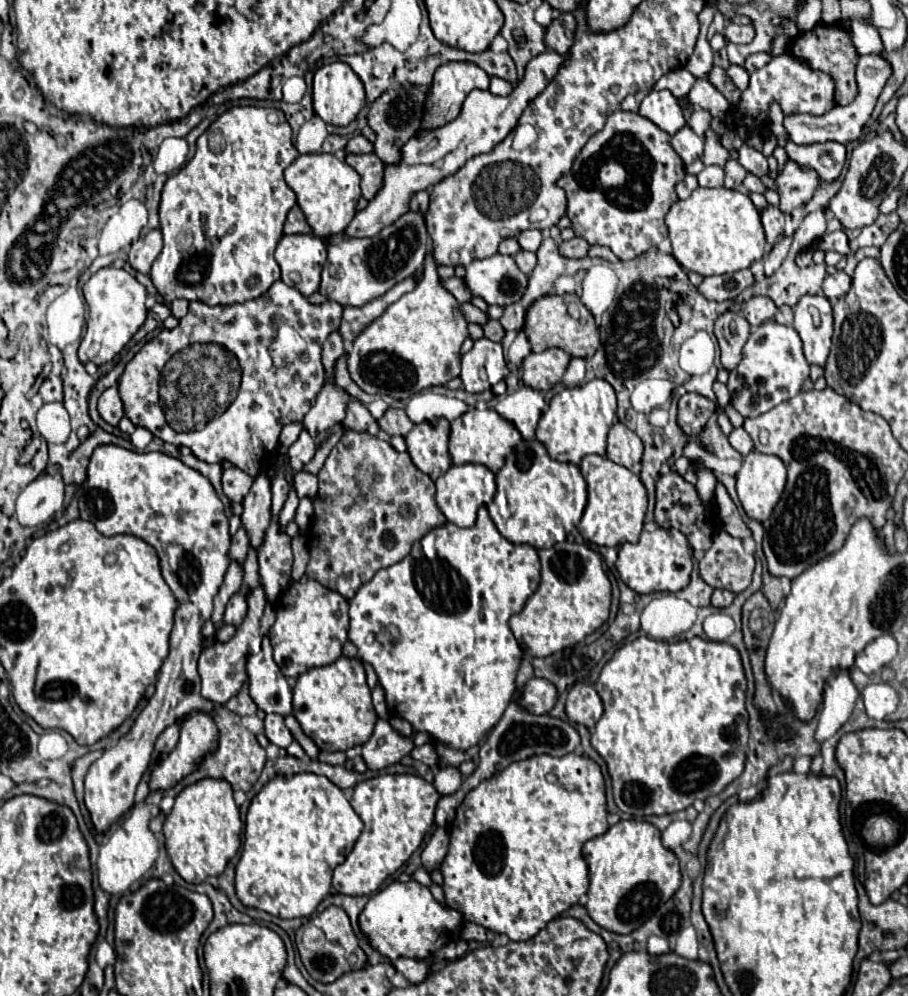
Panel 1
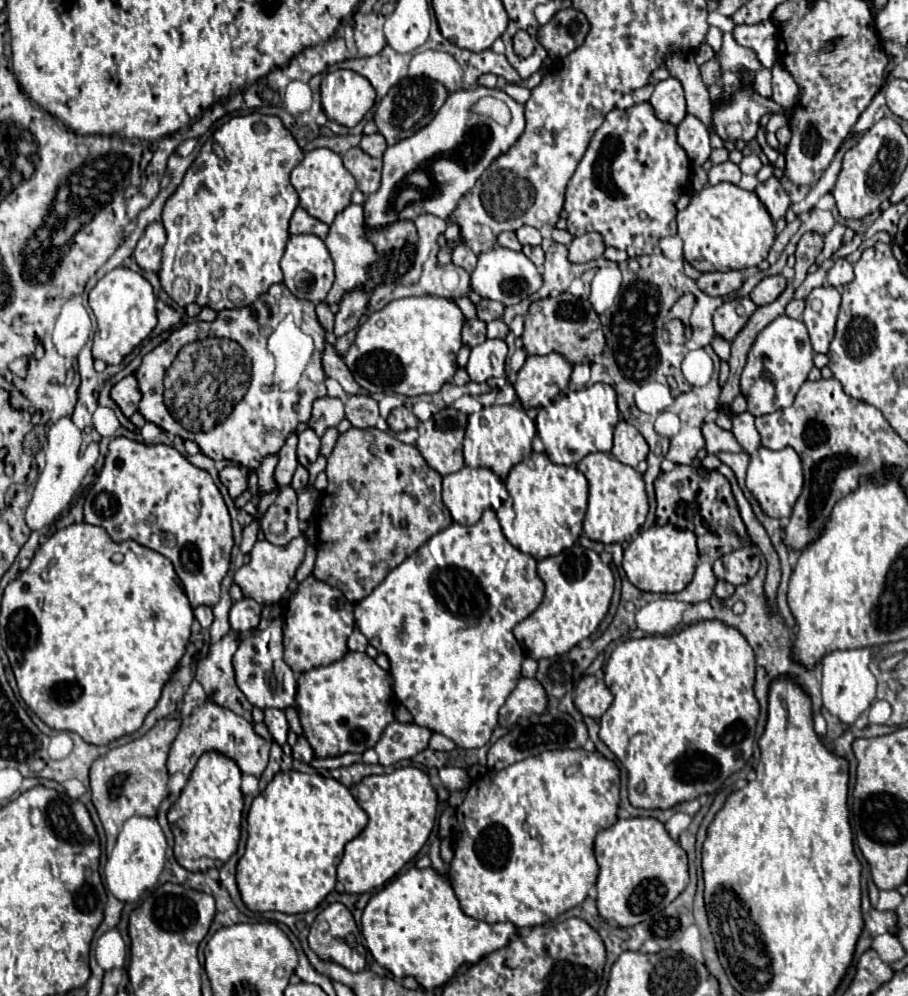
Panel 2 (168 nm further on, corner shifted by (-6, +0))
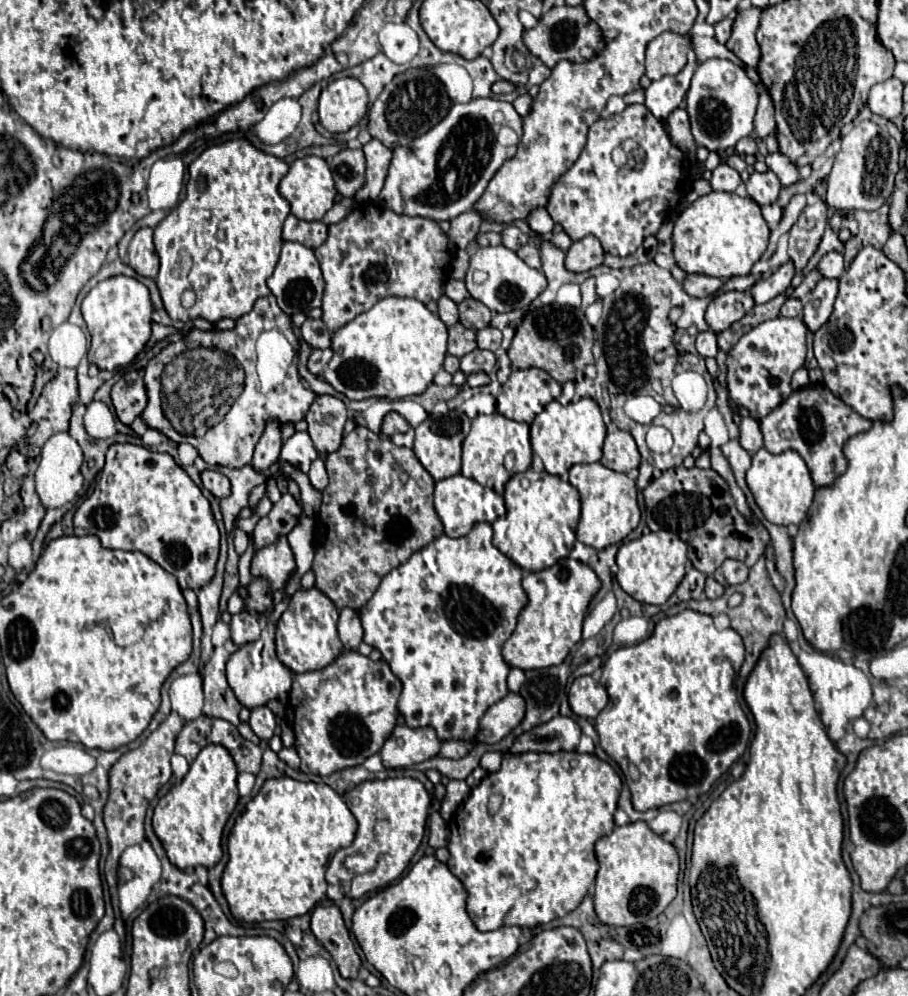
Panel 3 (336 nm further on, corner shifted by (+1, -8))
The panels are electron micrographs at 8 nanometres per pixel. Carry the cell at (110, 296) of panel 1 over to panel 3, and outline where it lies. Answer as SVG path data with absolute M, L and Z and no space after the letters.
M114 276L94 286L82 300L82 316L92 338L88 360L100 370L116 370L132 362L150 338L152 312L154 308L150 302L150 292L136 278Z

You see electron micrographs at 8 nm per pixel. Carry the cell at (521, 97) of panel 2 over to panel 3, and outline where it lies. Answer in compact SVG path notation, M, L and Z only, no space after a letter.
M522 94L522 96L518 96L516 100L514 100L514 108L516 108L516 112L520 114L520 116L528 116L528 112L530 112L530 108L532 108L532 96L530 94Z

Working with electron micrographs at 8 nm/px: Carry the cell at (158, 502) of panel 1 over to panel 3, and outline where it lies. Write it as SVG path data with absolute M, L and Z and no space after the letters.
M112 444L108 448L106 466L100 472L100 480L92 496L86 498L74 514L74 534L94 534L100 538L102 546L110 550L138 550L146 554L166 572L174 574L182 590L200 590L212 580L220 544L220 532L214 522L210 502L192 478L174 462L170 454L152 452L136 444Z

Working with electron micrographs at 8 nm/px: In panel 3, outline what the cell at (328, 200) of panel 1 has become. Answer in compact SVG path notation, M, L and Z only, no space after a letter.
M306 156L306 158L294 160L290 164L288 174L278 184L278 192L288 200L290 210L296 218L310 220L310 222L312 220L322 220L322 216L332 208L334 196L336 196L336 188L334 188L330 168L328 168L326 160L322 160L318 156Z

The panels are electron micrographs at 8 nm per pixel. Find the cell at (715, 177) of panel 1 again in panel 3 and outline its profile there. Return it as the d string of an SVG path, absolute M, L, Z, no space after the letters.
M718 164L718 168L712 172L712 180L710 180L714 190L722 190L722 192L734 192L740 184L740 174L730 168L728 164Z

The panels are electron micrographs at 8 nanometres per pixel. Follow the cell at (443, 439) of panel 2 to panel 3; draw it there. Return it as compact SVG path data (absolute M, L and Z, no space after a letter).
M448 410L442 416L430 414L418 428L416 428L416 438L414 438L414 452L422 466L430 472L430 476L438 482L448 476L454 476L460 472L460 446L462 440L470 432L470 418L464 412L458 410Z

